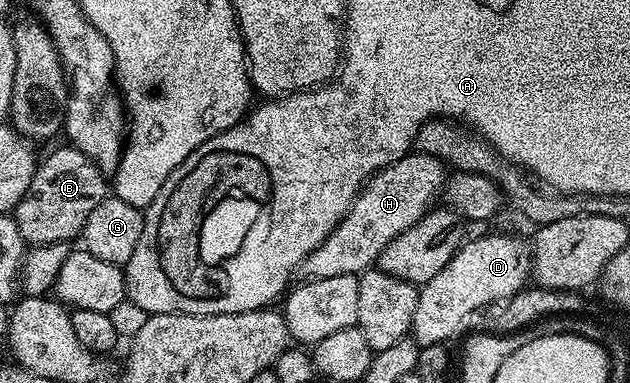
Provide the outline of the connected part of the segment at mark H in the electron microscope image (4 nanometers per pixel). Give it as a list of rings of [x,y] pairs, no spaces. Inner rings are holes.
[[[411,152],[392,165],[379,170],[350,206],[338,226],[304,259],[300,267],[307,279],[328,276],[355,276],[371,269],[377,263],[380,252],[400,232],[408,232],[412,224],[426,215],[435,205],[438,193],[443,193],[448,182],[448,170],[435,154]]]

